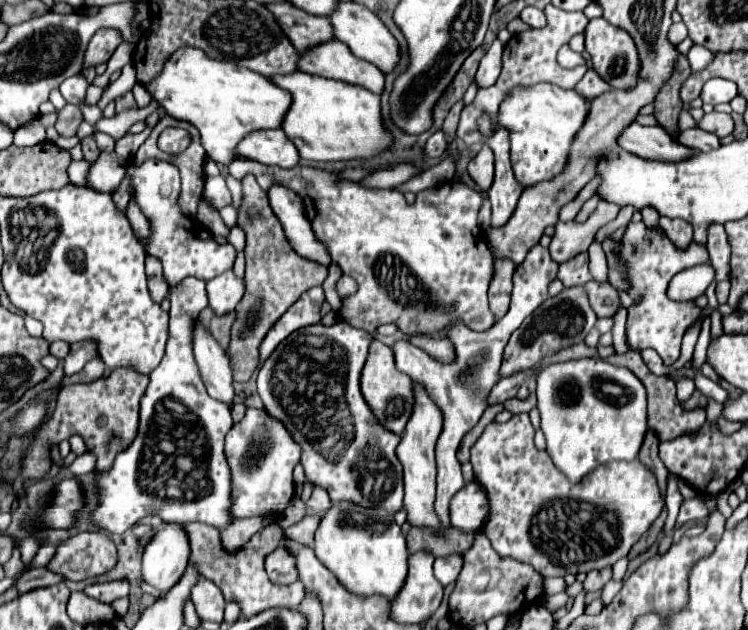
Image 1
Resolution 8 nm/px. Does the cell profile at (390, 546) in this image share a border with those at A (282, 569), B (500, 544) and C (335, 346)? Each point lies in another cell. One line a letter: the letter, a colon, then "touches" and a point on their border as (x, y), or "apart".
A: apart
B: apart
C: touches (364, 506)

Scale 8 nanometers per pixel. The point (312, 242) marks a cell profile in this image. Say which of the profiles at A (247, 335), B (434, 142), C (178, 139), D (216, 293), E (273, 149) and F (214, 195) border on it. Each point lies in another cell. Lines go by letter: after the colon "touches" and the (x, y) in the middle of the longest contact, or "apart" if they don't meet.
A: touches (286, 238)
B: apart
C: apart
D: apart
E: apart
F: apart

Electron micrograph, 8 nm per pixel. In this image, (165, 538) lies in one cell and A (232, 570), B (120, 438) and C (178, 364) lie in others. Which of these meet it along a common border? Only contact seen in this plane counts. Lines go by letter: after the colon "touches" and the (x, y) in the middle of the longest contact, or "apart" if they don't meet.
A: touches (188, 541)
B: apart
C: touches (171, 522)

